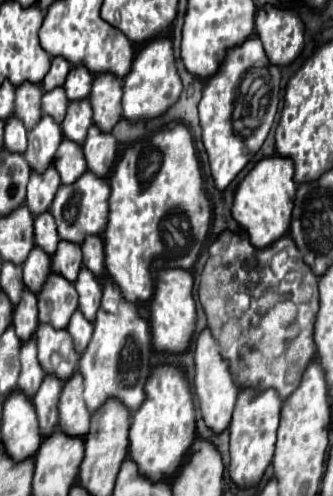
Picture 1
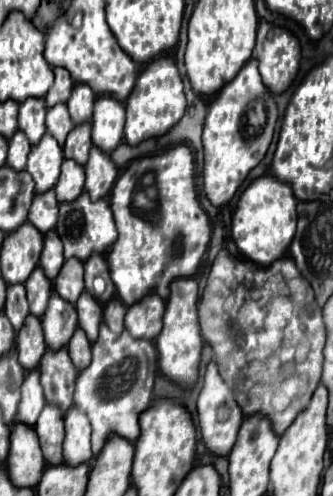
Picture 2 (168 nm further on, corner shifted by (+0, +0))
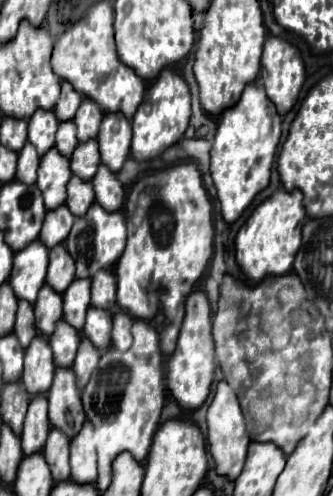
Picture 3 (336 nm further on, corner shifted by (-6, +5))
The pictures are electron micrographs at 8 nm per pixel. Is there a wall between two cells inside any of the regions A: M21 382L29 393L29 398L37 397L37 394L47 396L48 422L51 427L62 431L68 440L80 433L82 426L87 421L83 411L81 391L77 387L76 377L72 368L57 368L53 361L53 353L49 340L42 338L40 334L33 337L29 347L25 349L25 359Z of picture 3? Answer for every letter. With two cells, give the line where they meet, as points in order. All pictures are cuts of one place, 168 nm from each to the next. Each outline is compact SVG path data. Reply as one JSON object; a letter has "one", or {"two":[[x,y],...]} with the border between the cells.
{"A":{"two":[[56,367],[51,387],[46,393],[47,395]]}}

